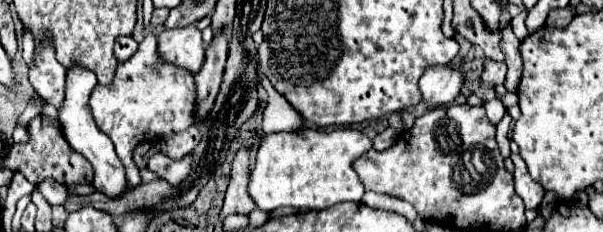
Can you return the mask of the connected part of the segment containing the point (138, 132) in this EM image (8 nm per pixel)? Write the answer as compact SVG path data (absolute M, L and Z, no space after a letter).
M146 35L144 41L140 43L138 51L128 61L118 63L112 83L94 87L94 91L90 95L90 107L92 107L92 117L94 117L96 125L112 139L116 153L118 153L118 159L126 167L128 189L138 187L140 175L138 175L138 169L134 167L134 161L132 161L132 153L134 153L136 145L140 145L142 141L158 141L162 135L176 133L176 131L180 133L192 125L192 121L194 121L194 77L178 67L172 67L172 65L160 61L158 51L156 51L156 37Z

